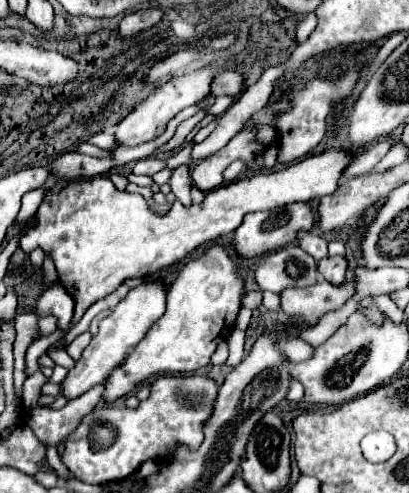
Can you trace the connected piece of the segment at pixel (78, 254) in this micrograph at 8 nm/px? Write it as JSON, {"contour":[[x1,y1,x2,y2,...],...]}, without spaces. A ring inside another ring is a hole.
{"contour":[[331,149,321,155,303,159,283,171,269,173,269,175,253,175,241,181,233,181,229,185,221,185,213,191,209,191,201,205,183,207,181,201,175,201,171,211,165,217,159,217,151,213,147,207,143,195,139,193,121,193,115,189,109,177,99,179,81,179,75,183,67,183,61,191,45,191,45,197,35,213,35,225,23,227,19,237,19,247,25,253,31,253,33,249,43,249,45,255,49,255,57,267,59,283,67,287,71,297,75,299,75,315,73,325,79,323,83,313,99,299,113,293,119,285,123,285,125,279,131,277,149,277,155,273,161,273,163,269,173,267,177,261,185,259,197,245,213,241,221,235,227,235,235,231,247,213,255,211,271,211,277,207,285,207,295,201,311,201,319,199,323,195,331,195,337,189,337,179,341,177,343,169,351,163,353,157,349,157,341,149]]}

